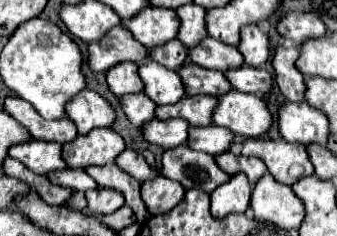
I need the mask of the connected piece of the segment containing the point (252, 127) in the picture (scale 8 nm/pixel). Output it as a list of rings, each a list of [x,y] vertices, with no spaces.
[[[229,91],[229,95],[219,97],[213,123],[231,129],[235,135],[255,139],[263,137],[271,129],[273,115],[261,97]]]

